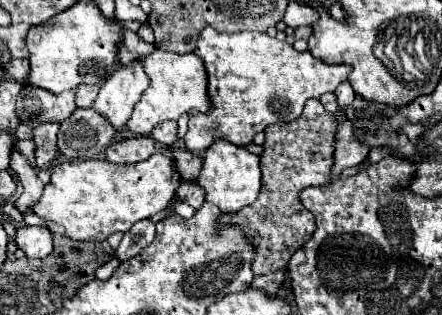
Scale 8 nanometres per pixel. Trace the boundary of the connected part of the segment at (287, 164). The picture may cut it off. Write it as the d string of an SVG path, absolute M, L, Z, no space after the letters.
M311 100L307 102L307 106L303 108L303 114L289 124L275 124L269 126L265 130L265 144L263 144L263 152L259 154L261 158L261 172L263 172L263 188L259 198L233 214L221 214L219 216L219 226L237 226L243 236L249 240L249 244L253 246L253 262L251 262L251 270L255 276L261 274L269 274L269 272L277 272L277 270L287 270L291 256L307 242L307 238L311 238L311 234L315 232L315 218L309 210L305 210L305 206L299 200L299 190L305 190L309 186L321 186L325 182L329 182L329 172L331 172L331 164L333 164L333 148L335 148L335 132L337 132L337 124L333 114L327 114L321 106L319 100Z

